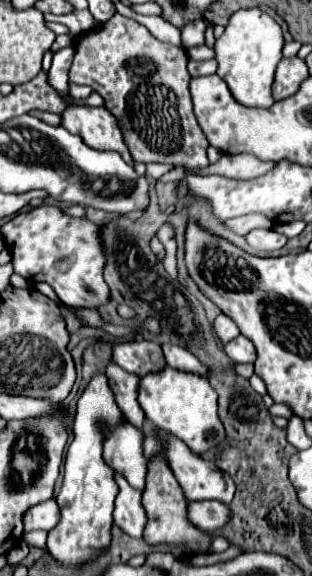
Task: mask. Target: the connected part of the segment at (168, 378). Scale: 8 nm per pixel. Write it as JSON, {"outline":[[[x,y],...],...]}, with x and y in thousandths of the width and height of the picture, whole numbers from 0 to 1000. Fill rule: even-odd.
{"outline":[[[526,639],[526,646],[462,653],[449,660],[442,684],[455,712],[468,715],[468,726],[487,733],[487,740],[551,750],[622,788],[654,788],[679,778],[699,778],[724,764],[718,736],[699,726],[699,684],[647,653]]]}

